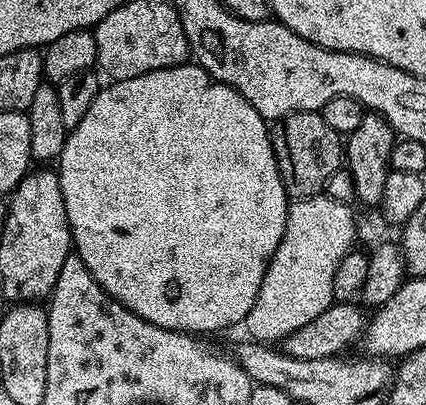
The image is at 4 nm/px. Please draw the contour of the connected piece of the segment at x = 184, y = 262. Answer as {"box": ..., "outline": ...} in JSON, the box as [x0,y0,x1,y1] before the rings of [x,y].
{"box":[59,61,291,333],"outline":[[[193,61],[110,82],[102,86],[95,101],[91,101],[91,109],[87,109],[83,121],[68,128],[59,160],[59,174],[75,254],[83,261],[83,265],[87,265],[91,277],[99,281],[110,297],[143,317],[143,321],[151,321],[151,325],[172,331],[205,333],[201,331],[221,331],[236,323],[237,326],[244,324],[247,313],[251,313],[251,305],[255,305],[255,297],[259,297],[263,273],[267,273],[267,265],[271,257],[275,257],[275,249],[279,249],[291,200],[279,177],[270,124],[237,90],[214,79]]]}

